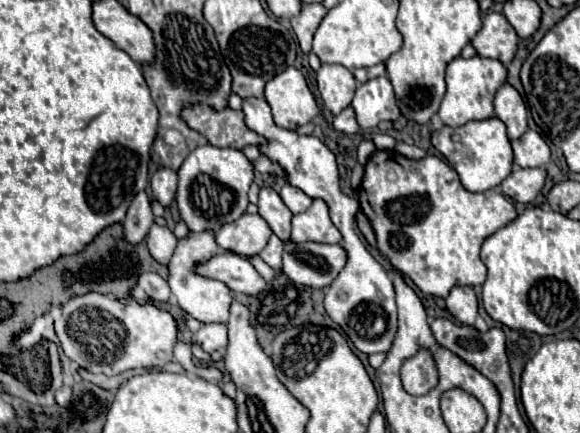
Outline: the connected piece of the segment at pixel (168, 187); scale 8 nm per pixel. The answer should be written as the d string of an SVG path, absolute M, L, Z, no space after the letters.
M159 169L151 177L151 191L153 191L153 197L163 207L169 207L171 201L175 199L175 191L177 191L177 173L171 169Z

